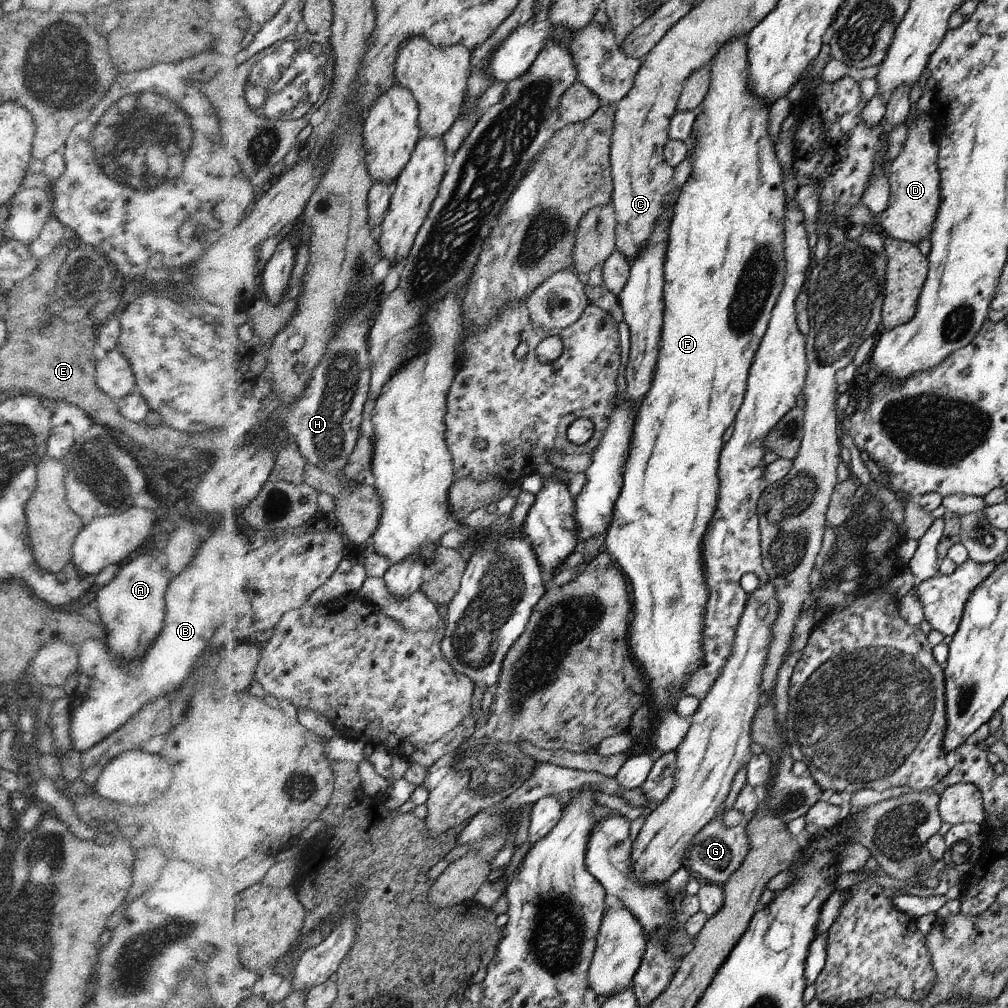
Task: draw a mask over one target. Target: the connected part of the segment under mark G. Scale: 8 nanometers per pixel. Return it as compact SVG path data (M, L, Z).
M728 796L728 804L724 804L722 809L715 815L715 818L710 823L704 826L703 830L695 836L692 840L690 850L687 851L687 858L685 860L685 866L689 871L699 878L702 882L714 883L717 885L725 885L728 879L735 874L736 870L742 866L748 852L750 852L750 838L746 834L745 824L738 825L734 828L726 828L724 822L725 812L732 809L736 800L736 796Z

